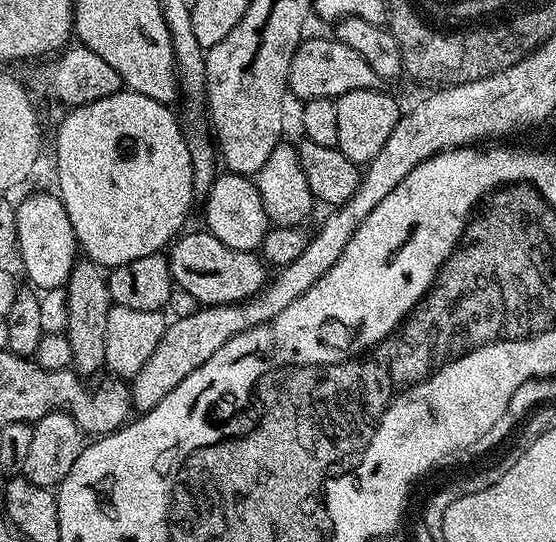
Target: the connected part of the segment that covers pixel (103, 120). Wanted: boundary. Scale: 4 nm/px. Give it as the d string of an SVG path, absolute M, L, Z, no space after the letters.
M122 90L107 98L99 98L99 102L84 104L78 108L68 109L57 128L57 188L56 195L61 197L67 210L67 218L71 218L71 226L75 230L75 238L80 251L88 259L100 264L102 268L118 268L127 262L135 262L135 258L147 258L151 254L161 252L186 227L185 219L189 216L189 207L195 203L193 195L193 171L191 170L191 154L186 133L181 132L177 120L173 117L174 109L167 104L160 104L155 98L147 98L138 92Z

